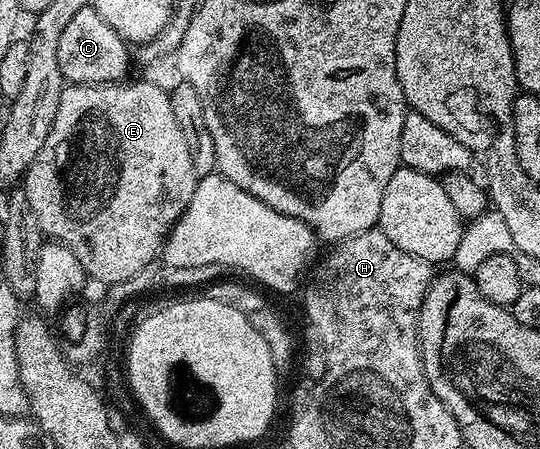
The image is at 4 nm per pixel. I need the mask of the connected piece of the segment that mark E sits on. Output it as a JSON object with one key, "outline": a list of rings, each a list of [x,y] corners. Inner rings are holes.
{"outline":[[[76,83],[64,86],[61,93],[61,105],[57,105],[57,117],[53,117],[53,129],[49,129],[49,137],[45,137],[45,145],[37,153],[33,165],[29,165],[26,175],[21,180],[21,189],[29,201],[29,210],[37,217],[37,225],[41,225],[44,236],[48,240],[63,243],[81,261],[81,269],[92,280],[103,285],[125,281],[133,273],[140,272],[149,262],[160,258],[163,245],[171,228],[185,213],[189,201],[193,197],[197,177],[193,173],[193,157],[189,157],[189,145],[185,145],[185,133],[181,133],[181,125],[177,125],[177,117],[173,117],[173,105],[170,94],[162,91],[155,83]]]}

